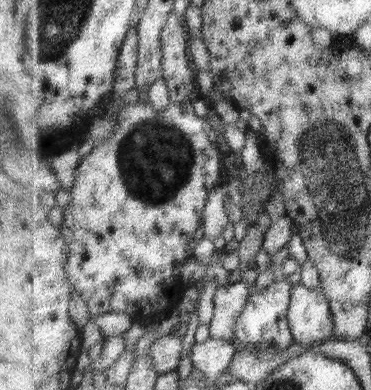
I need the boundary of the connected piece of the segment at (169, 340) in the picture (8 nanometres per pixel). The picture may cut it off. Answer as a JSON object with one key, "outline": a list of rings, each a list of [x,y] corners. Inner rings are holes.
{"outline":[[[180,330],[171,332],[154,342],[150,352],[158,373],[166,374],[178,367],[180,360],[182,360],[182,350],[184,350],[184,340],[182,338],[183,334]]]}

